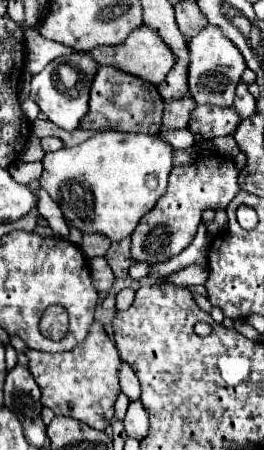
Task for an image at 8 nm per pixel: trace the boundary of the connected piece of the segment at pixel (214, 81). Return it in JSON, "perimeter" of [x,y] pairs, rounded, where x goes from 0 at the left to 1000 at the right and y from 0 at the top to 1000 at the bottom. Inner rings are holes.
{"perimeter":[[[811,56],[773,60],[750,78],[720,82],[705,96],[720,113],[720,153],[712,153],[712,193],[720,211],[750,233],[765,229],[803,229],[803,233],[879,233],[886,224],[886,202],[894,189],[917,176],[917,162],[932,153],[917,118],[902,118],[894,100],[864,87],[841,82],[841,69]]]}

